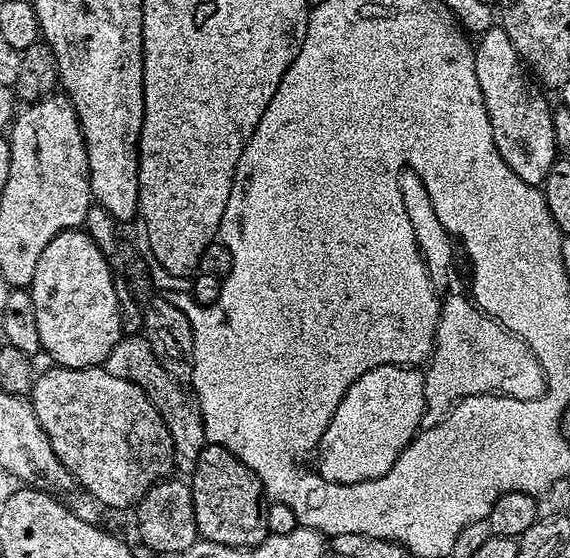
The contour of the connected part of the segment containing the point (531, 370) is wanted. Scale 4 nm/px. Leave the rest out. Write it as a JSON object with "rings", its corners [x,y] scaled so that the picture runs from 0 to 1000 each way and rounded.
{"rings":[[[791,527],[775,536],[763,597],[763,629],[756,633],[746,656],[746,738],[739,746],[737,772],[760,767],[781,749],[811,713],[839,706],[882,706],[888,713],[904,713],[911,720],[940,720],[960,699],[960,683],[953,672],[942,638],[905,599],[896,599],[868,570],[849,563],[825,532],[811,534]]]}

